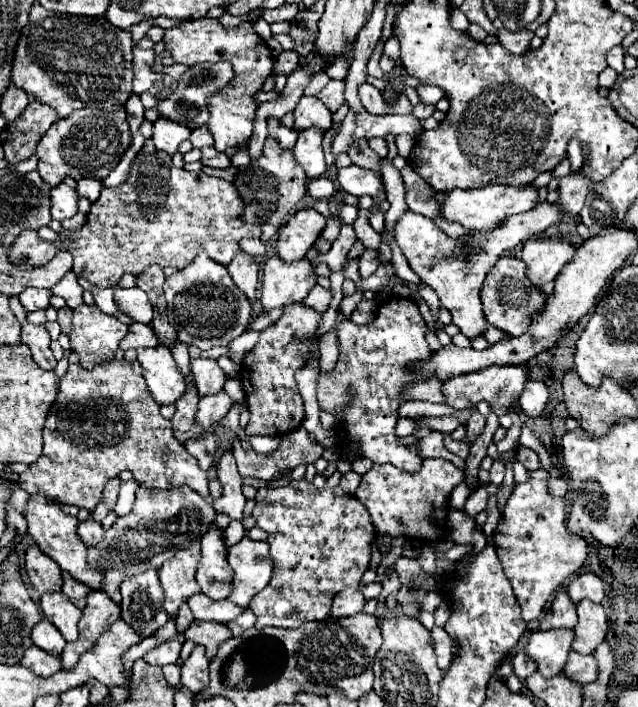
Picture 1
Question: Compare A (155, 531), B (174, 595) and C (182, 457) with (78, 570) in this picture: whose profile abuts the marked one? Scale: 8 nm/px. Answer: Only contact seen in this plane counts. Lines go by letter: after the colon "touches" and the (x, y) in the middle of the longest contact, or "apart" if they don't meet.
A: touches (95, 568)
B: apart
C: touches (46, 498)

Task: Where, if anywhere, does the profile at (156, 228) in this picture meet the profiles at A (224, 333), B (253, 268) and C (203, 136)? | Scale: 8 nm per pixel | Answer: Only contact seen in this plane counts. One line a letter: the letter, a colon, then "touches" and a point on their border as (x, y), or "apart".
A: touches (208, 255)
B: touches (233, 257)
C: apart

